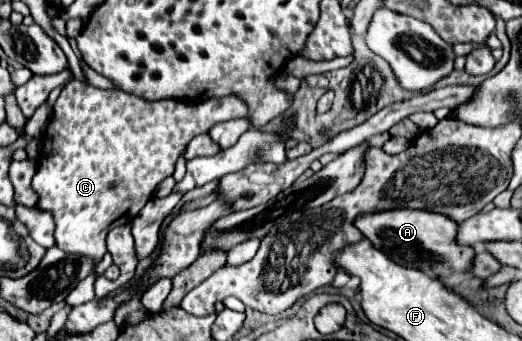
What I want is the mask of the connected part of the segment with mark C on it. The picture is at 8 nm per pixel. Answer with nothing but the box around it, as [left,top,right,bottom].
[33,80,249,306]

